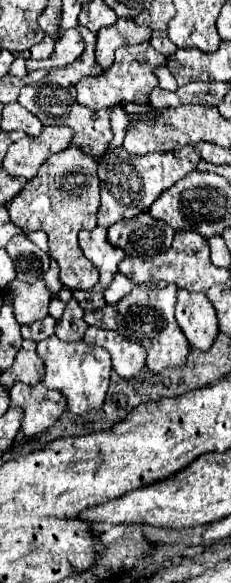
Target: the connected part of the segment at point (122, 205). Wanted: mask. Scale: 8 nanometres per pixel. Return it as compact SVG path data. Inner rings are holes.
M186 146L184 150L174 150L168 154L146 154L134 156L126 154L126 150L108 150L98 160L100 174L100 194L102 206L98 210L98 226L110 228L120 220L130 220L142 212L148 212L148 206L178 180L196 170L200 162L200 154L196 154L194 146Z

